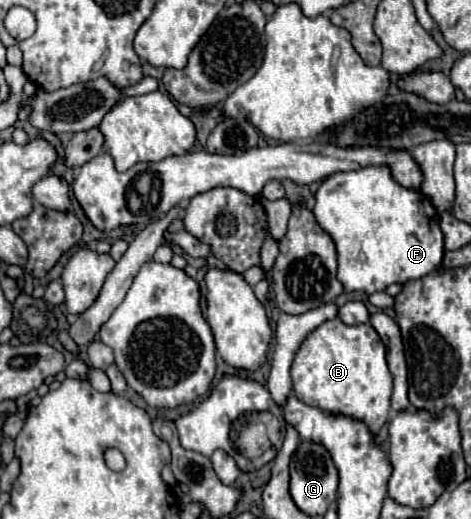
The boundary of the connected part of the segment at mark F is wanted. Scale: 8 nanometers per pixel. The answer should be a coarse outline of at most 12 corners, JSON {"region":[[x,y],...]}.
{"region":[[388,165],[316,191],[338,281],[366,295],[440,267],[426,195]]}

